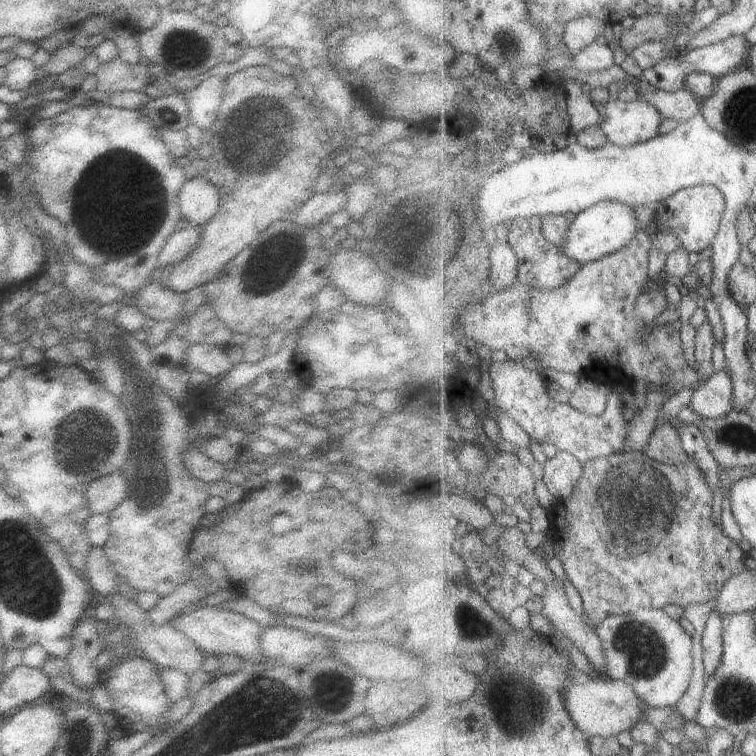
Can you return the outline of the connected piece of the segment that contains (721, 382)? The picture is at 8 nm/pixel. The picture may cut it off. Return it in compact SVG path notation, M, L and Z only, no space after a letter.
M717 370L711 378L695 389L690 411L707 418L719 418L733 409L734 383L730 372Z

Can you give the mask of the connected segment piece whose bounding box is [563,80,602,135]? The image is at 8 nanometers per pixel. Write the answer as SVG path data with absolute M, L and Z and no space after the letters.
M567 80L563 88L568 95L568 114L571 120L571 133L579 134L587 128L599 126L602 123L602 115L597 106L589 100L589 93L581 88L581 84Z

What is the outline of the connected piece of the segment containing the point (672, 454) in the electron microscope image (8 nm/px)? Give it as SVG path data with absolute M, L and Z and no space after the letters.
M668 424L656 428L643 452L649 458L667 465L683 464L689 460L688 453L681 446L677 430Z

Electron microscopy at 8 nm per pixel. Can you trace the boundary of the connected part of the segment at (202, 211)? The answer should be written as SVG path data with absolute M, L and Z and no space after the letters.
M202 175L186 180L178 193L178 208L182 218L204 227L219 210L217 188Z

